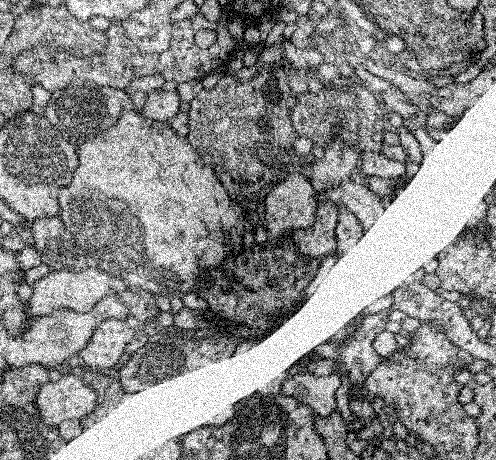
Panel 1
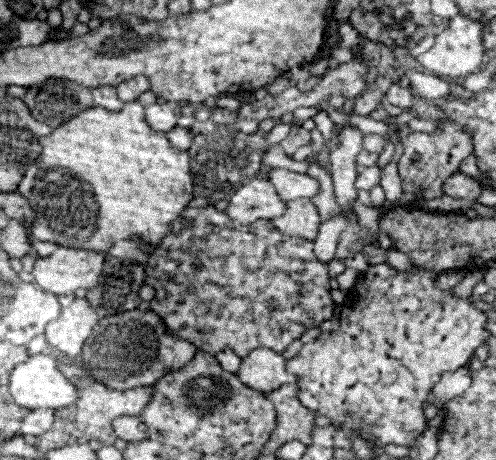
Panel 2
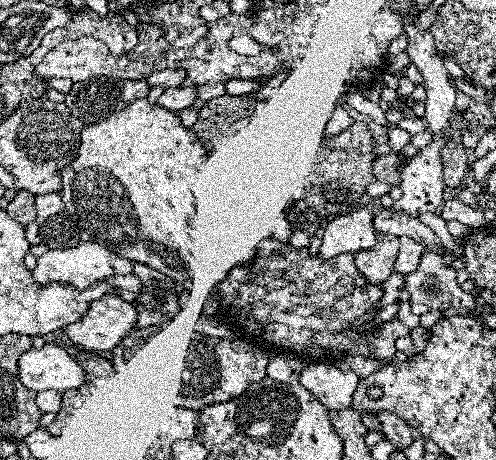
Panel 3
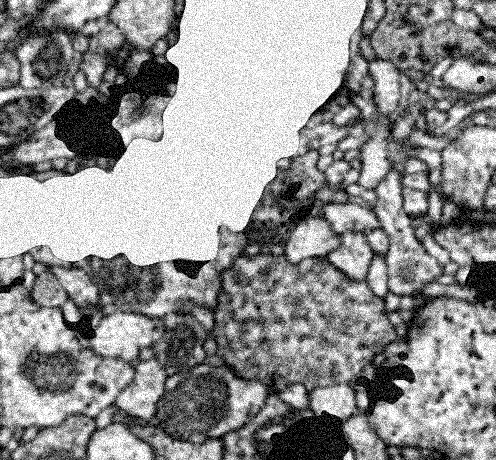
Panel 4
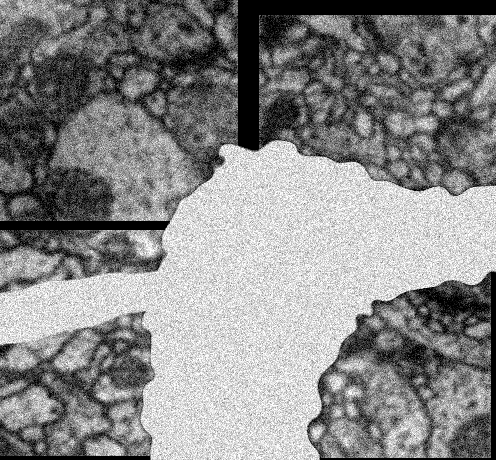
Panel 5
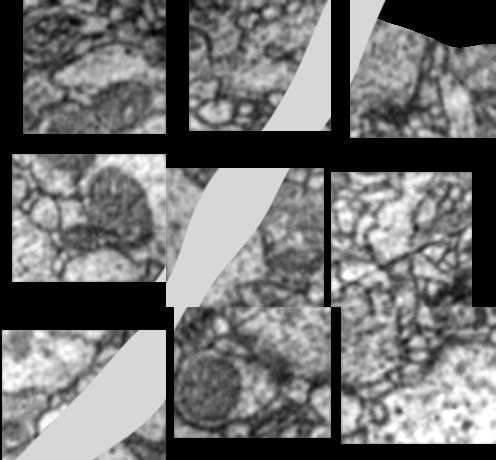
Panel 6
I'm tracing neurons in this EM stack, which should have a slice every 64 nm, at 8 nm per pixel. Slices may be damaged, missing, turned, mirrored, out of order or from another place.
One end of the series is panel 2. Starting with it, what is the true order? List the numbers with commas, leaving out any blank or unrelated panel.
2, 4, 6, 3, 1, 5

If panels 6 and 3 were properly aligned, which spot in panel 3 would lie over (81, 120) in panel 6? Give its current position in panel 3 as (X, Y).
(49, 112)

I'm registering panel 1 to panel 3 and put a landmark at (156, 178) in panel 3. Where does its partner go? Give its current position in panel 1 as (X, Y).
(162, 199)

